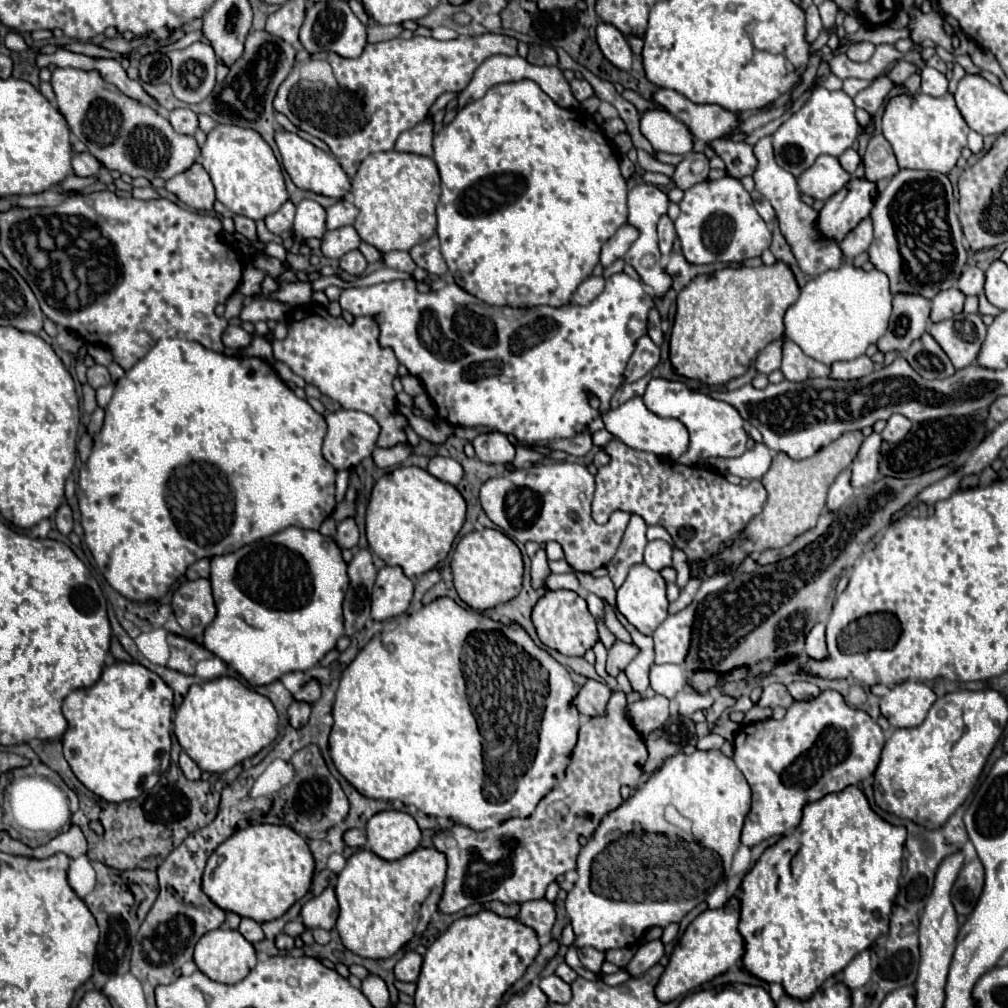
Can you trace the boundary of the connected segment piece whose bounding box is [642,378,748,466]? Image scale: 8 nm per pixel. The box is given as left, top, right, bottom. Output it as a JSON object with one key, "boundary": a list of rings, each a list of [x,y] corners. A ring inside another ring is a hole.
{"boundary":[[[652,378],[646,386],[646,392],[642,396],[646,408],[662,418],[676,418],[680,420],[688,432],[690,432],[690,446],[688,450],[678,458],[682,464],[704,464],[706,458],[718,456],[718,458],[736,458],[746,450],[748,434],[742,428],[742,418],[738,410],[722,400],[714,400],[708,394],[696,392],[688,388],[684,382],[666,380],[666,378]]]}

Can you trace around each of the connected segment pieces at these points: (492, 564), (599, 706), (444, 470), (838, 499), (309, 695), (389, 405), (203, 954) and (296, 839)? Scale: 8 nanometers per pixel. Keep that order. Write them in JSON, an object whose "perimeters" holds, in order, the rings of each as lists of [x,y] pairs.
{"perimeters":[[[[474,530],[466,534],[452,556],[454,586],[462,602],[474,610],[488,610],[506,600],[512,600],[522,588],[522,554],[520,548],[500,530]]],[[[588,680],[578,696],[576,696],[576,706],[580,710],[580,714],[586,714],[586,716],[600,716],[606,712],[606,704],[610,700],[610,686],[604,684],[604,682],[598,682],[598,680]]],[[[434,456],[434,458],[430,458],[428,472],[430,472],[432,476],[436,476],[438,480],[448,482],[448,484],[452,484],[452,486],[456,486],[456,484],[462,480],[462,476],[464,476],[462,466],[460,466],[456,460],[444,458],[444,456]]],[[[846,468],[844,472],[838,474],[838,478],[834,480],[834,484],[830,486],[830,490],[828,490],[828,502],[826,502],[828,510],[840,510],[844,506],[842,502],[846,502],[846,500],[852,498],[854,488],[850,484],[850,474],[852,474],[852,470]]],[[[310,680],[310,682],[306,682],[304,686],[302,686],[302,690],[300,692],[296,692],[294,694],[294,700],[306,700],[306,702],[310,702],[310,704],[314,704],[318,698],[320,698],[320,682],[318,680]]],[[[310,302],[294,310],[292,322],[288,326],[288,336],[284,340],[274,340],[272,346],[274,346],[274,358],[288,364],[294,374],[306,380],[306,384],[316,386],[322,394],[340,402],[342,408],[346,410],[360,410],[370,414],[380,424],[380,436],[376,440],[378,448],[392,448],[396,444],[408,442],[406,438],[408,420],[404,414],[398,414],[396,392],[392,388],[392,380],[398,372],[398,360],[394,352],[390,352],[390,348],[382,348],[378,344],[378,324],[374,324],[372,318],[360,316],[354,320],[354,324],[348,324],[344,318],[330,316],[328,310],[318,302]]],[[[216,928],[206,932],[196,948],[194,948],[194,962],[200,972],[204,972],[210,980],[222,982],[222,984],[236,984],[242,978],[248,976],[248,972],[256,966],[256,952],[254,946],[238,932],[230,928]]],[[[252,824],[234,832],[206,862],[202,876],[204,894],[222,910],[256,920],[258,924],[280,918],[308,890],[314,876],[314,858],[308,842],[288,826]]]]}

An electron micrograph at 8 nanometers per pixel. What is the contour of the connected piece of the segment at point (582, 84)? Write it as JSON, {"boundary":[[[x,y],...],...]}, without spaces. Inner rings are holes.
{"boundary":[[[572,80],[570,82],[570,88],[572,88],[572,94],[574,94],[574,98],[576,100],[586,100],[586,98],[590,98],[592,94],[594,94],[594,90],[592,90],[592,86],[586,82],[586,80]]]}

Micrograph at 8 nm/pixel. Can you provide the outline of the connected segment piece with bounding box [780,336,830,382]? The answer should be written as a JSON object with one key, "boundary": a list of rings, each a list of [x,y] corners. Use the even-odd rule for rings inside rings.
{"boundary":[[[784,336],[782,342],[782,368],[780,368],[790,382],[802,382],[808,378],[826,378],[830,374],[830,368],[810,356],[806,356],[800,346],[796,346],[792,340]]]}

